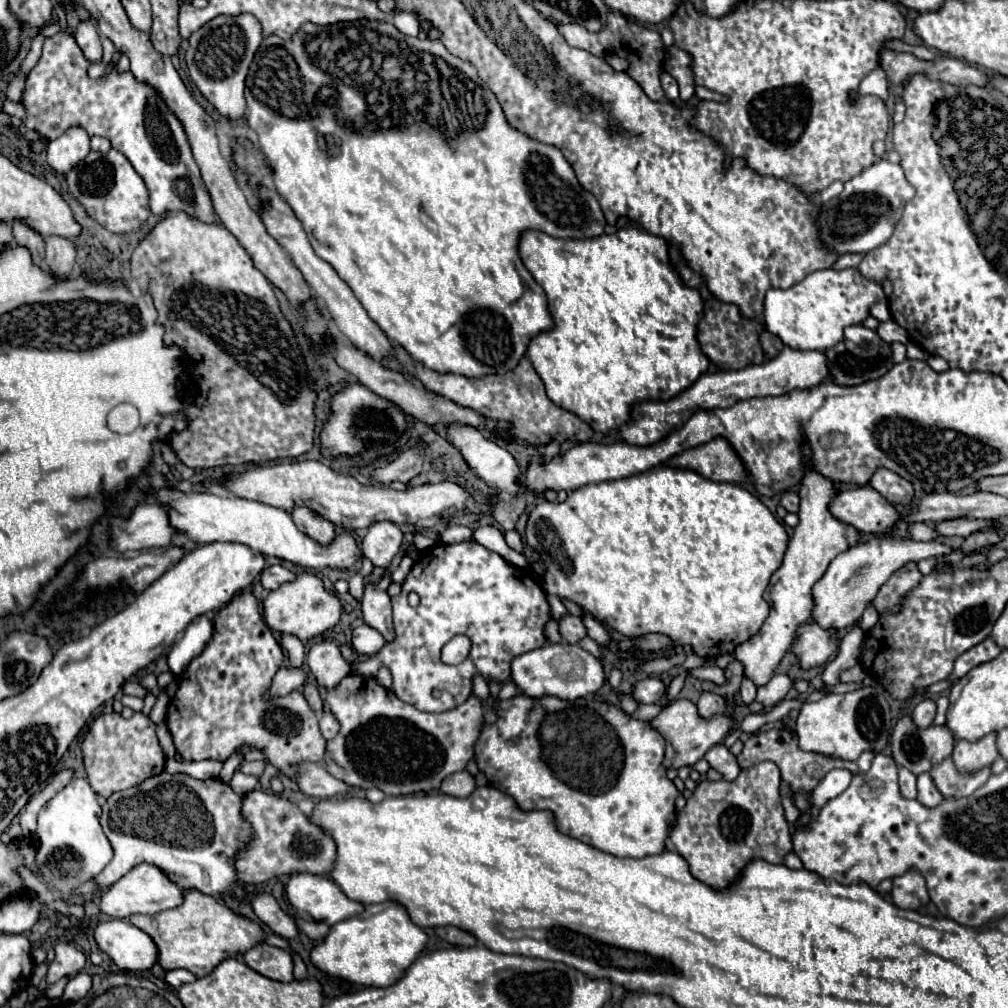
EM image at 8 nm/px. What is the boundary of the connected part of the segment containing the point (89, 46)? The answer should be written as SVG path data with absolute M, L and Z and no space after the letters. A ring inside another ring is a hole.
M86 16L82 18L76 28L74 28L74 38L78 42L78 46L82 48L84 56L90 62L100 62L102 60L102 46L100 46L100 36L96 30L96 24Z

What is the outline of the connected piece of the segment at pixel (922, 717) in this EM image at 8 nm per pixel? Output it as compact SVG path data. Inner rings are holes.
M926 698L912 710L912 722L916 724L916 728L928 728L934 720L934 714L936 714L936 702L932 698Z

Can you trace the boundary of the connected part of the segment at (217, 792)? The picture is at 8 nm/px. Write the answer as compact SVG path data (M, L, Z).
M156 774L144 780L138 786L132 786L124 792L114 792L102 806L102 828L108 836L114 858L102 870L102 874L94 880L98 886L110 886L128 874L134 866L142 862L156 864L172 882L180 884L182 888L196 888L204 894L220 896L234 892L242 896L242 888L236 880L234 868L234 852L242 848L252 838L250 824L240 816L240 796L222 780L196 780L188 774Z

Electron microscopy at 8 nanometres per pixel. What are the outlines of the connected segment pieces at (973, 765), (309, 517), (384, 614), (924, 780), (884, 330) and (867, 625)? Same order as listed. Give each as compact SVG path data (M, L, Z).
M988 734L978 742L966 742L960 740L954 746L954 754L952 760L956 764L956 770L962 774L976 774L982 768L990 766L996 758L998 758L998 750L996 750L996 734Z
M296 508L292 512L292 518L294 518L294 524L304 532L308 534L312 540L316 540L320 546L328 546L334 542L336 538L336 530L334 530L334 524L316 516L312 510L308 508Z
M372 584L364 588L362 598L362 620L370 628L378 630L386 642L394 640L394 624L392 624L392 606L390 596L382 590L376 590Z
M930 774L918 776L918 802L924 804L926 808L936 808L942 802L942 794L936 790Z
M894 320L880 322L880 326L876 328L876 332L888 344L892 344L892 342L904 342L906 344L908 342L908 332L904 328L900 328L900 324L896 324Z
M868 606L868 608L866 608L866 612L864 612L864 616L862 616L862 620L860 620L860 622L862 622L862 624L860 624L860 628L862 628L862 632L864 632L866 636L868 636L868 634L870 634L870 630L876 626L878 618L880 618L880 616L878 616L878 612L876 612L872 606Z

